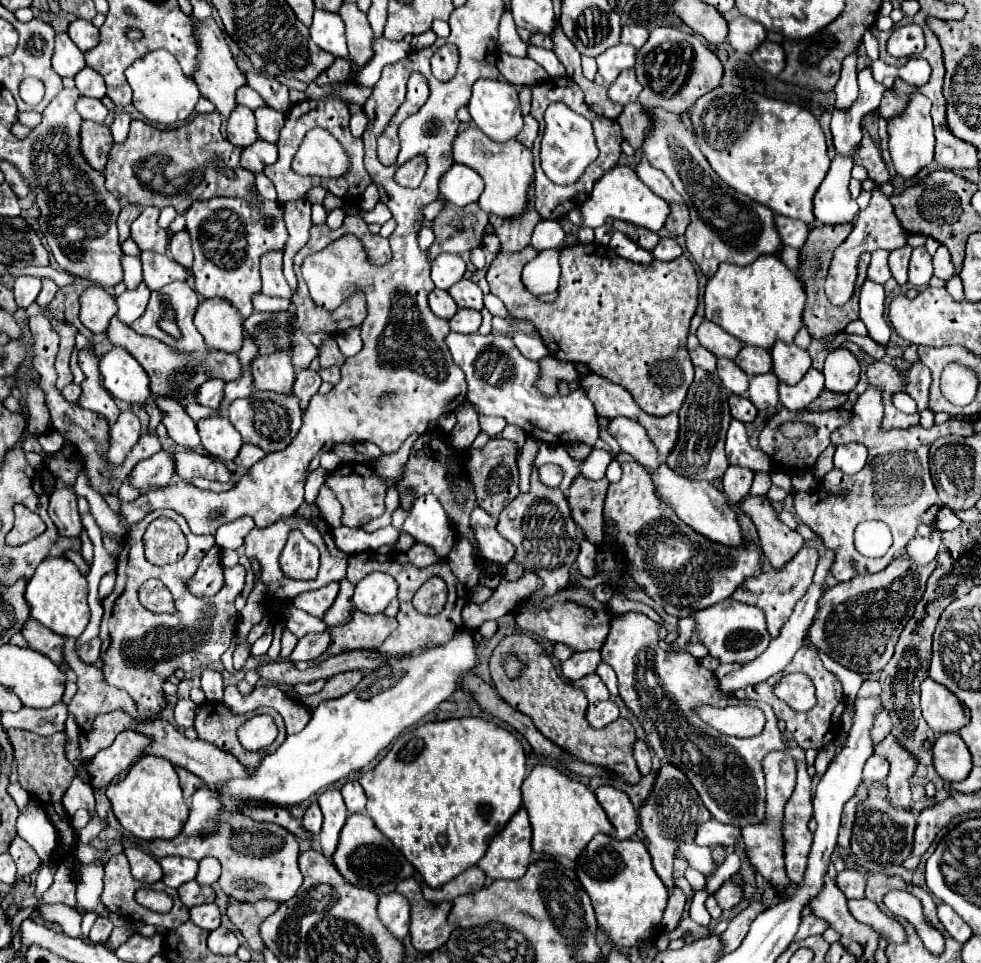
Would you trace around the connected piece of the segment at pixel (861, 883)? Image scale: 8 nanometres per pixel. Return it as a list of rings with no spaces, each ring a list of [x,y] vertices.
[[[843,870],[837,874],[835,884],[845,894],[847,900],[865,898],[865,876],[863,874],[857,874],[853,870]]]

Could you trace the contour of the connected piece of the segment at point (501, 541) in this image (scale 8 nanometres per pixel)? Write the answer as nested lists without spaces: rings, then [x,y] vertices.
[[[475,508],[471,514],[471,528],[475,532],[475,538],[479,542],[481,548],[481,556],[485,556],[487,560],[493,560],[497,564],[507,564],[513,560],[513,544],[507,542],[505,538],[501,538],[495,530],[497,526],[497,518],[493,518],[491,514],[487,514],[481,508]]]

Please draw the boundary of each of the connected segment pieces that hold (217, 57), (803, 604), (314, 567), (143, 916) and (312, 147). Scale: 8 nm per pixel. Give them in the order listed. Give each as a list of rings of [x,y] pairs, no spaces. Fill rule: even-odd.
[[[189,14],[189,20],[193,22],[193,30],[197,34],[195,42],[197,42],[197,50],[199,50],[197,52],[197,68],[193,70],[193,80],[199,86],[201,96],[209,98],[215,104],[217,112],[227,118],[231,114],[231,110],[237,106],[235,90],[245,84],[245,76],[237,68],[237,64],[229,52],[229,46],[225,44],[225,36],[223,36],[221,28],[215,24],[215,20],[213,18],[197,20],[193,14]]]
[[[819,548],[819,554],[821,554],[821,558],[819,558],[819,564],[817,564],[817,570],[815,570],[813,584],[811,584],[811,588],[807,590],[805,598],[803,598],[801,602],[797,602],[795,612],[793,612],[791,618],[785,622],[785,626],[781,628],[779,636],[769,642],[767,650],[765,650],[759,658],[755,658],[753,662],[745,664],[745,666],[739,668],[737,672],[729,672],[729,674],[723,676],[721,680],[717,680],[717,684],[719,684],[717,690],[719,690],[719,692],[727,692],[727,694],[729,694],[729,692],[733,692],[733,690],[739,690],[739,688],[745,688],[745,686],[763,682],[763,680],[767,680],[767,678],[771,678],[771,676],[783,672],[783,668],[787,666],[787,662],[789,662],[789,660],[795,656],[795,652],[803,646],[803,638],[805,638],[805,634],[807,634],[807,628],[811,626],[813,616],[815,616],[815,612],[817,612],[817,600],[819,600],[819,596],[821,596],[821,592],[823,592],[825,576],[829,574],[829,558],[831,558],[831,556],[829,556],[829,552],[827,552],[825,548]]]
[[[291,530],[287,544],[279,556],[279,566],[287,578],[315,580],[319,572],[320,553],[299,530]]]
[[[125,852],[113,854],[113,856],[105,862],[103,868],[105,868],[105,888],[103,888],[101,900],[105,902],[105,906],[107,906],[111,912],[115,912],[115,914],[119,914],[121,918],[131,920],[131,922],[139,920],[139,922],[145,922],[145,924],[151,924],[151,926],[163,926],[163,928],[167,928],[167,930],[175,930],[177,926],[181,926],[183,922],[189,920],[189,908],[183,906],[183,902],[181,902],[179,896],[177,896],[177,890],[171,890],[171,888],[169,888],[169,894],[173,896],[173,910],[167,912],[167,914],[157,914],[157,912],[153,912],[153,910],[137,904],[135,892],[137,892],[139,888],[147,888],[147,886],[145,886],[143,882],[137,882],[137,880],[131,876],[131,868],[129,868],[129,860],[127,860]]]
[[[313,128],[305,134],[291,168],[299,176],[341,176],[349,166],[349,158],[341,144],[321,128]]]

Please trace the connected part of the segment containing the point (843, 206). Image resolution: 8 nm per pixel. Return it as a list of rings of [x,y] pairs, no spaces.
[[[859,146],[853,154],[835,154],[831,160],[831,168],[821,182],[817,194],[815,194],[815,218],[819,224],[851,224],[859,212],[857,202],[849,194],[849,180],[851,180],[851,168],[853,158],[859,152]]]

